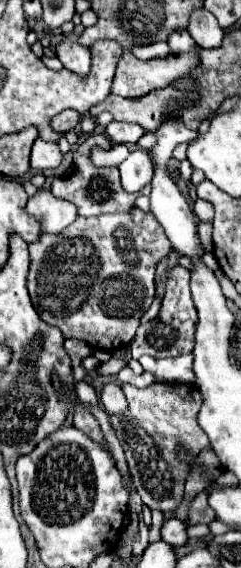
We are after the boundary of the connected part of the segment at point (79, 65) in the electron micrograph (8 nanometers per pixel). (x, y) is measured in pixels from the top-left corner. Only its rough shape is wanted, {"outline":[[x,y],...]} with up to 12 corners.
{"outline":[[65,38],[55,54],[79,76],[91,68],[89,48]]}

